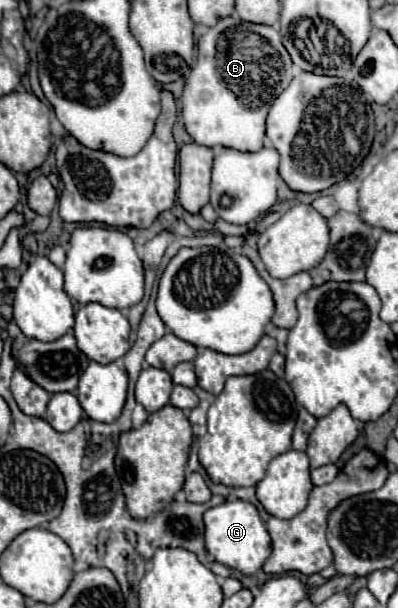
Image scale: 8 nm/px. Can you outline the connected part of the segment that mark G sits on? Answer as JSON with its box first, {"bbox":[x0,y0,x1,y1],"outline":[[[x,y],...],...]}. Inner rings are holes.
{"bbox":[204,501,270,575],"outline":[[[226,501],[204,513],[204,543],[206,551],[222,565],[246,575],[254,575],[270,555],[270,535],[258,515],[258,509],[248,501]]]}

